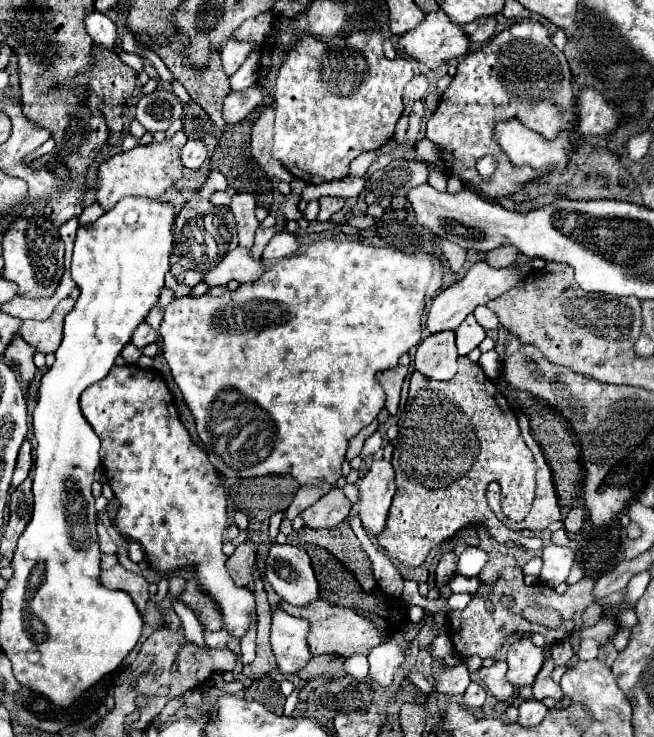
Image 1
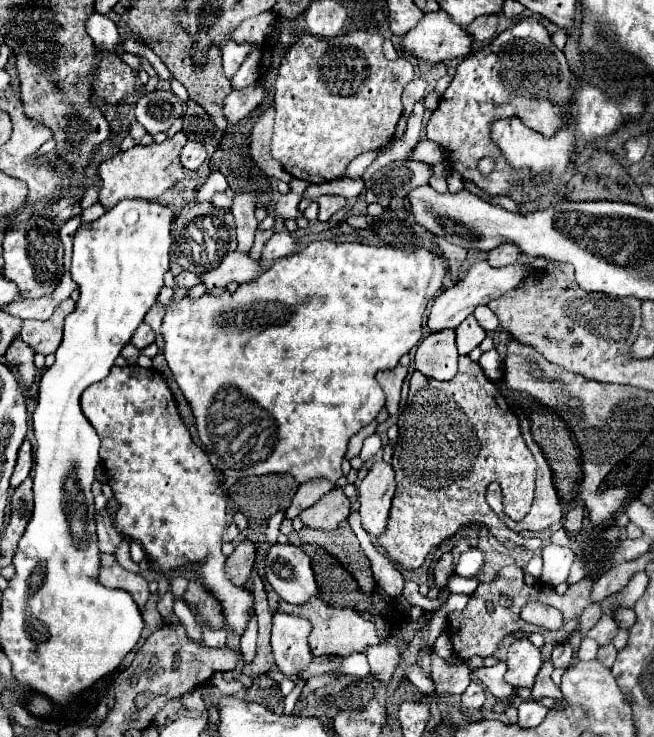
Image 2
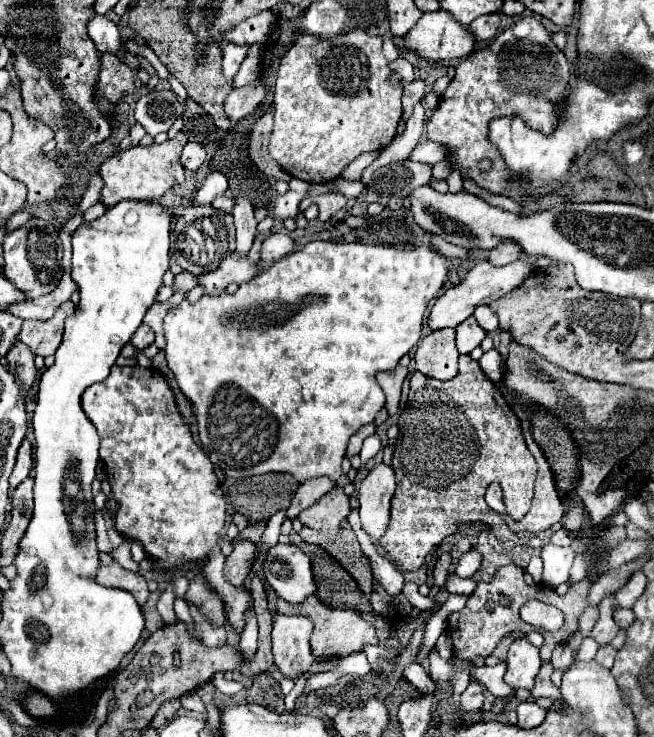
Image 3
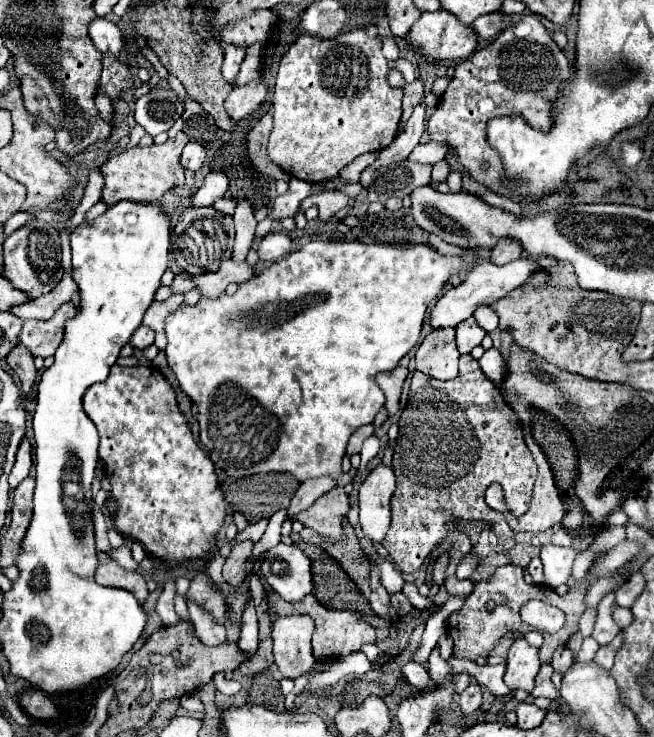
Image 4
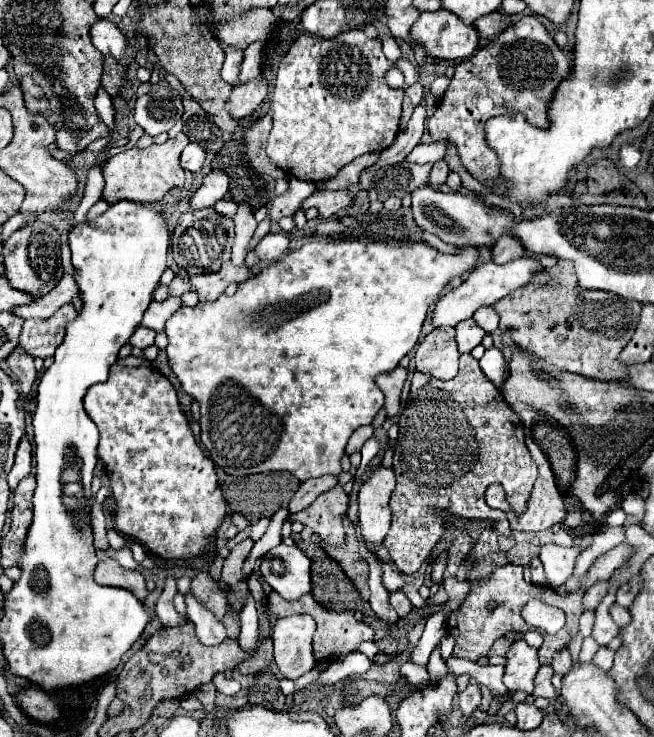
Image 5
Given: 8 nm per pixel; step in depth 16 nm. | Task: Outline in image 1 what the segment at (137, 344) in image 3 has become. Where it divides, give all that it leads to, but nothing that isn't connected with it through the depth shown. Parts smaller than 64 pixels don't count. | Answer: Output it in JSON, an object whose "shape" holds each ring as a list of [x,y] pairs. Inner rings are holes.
{"shape":[[[146,322],[140,324],[140,328],[136,328],[136,332],[134,332],[134,336],[132,336],[132,344],[142,350],[144,346],[148,346],[148,344],[152,344],[152,342],[156,342],[156,332],[154,332]]]}

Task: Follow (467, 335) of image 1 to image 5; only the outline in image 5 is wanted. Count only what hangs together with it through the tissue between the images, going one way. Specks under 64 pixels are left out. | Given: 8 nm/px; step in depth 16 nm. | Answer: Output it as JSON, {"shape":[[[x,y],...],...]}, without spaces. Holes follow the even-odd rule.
{"shape":[[[472,318],[460,322],[456,326],[456,342],[458,342],[458,350],[464,354],[464,352],[470,352],[474,346],[478,346],[484,338],[484,330],[480,326],[476,326],[476,322]]]}

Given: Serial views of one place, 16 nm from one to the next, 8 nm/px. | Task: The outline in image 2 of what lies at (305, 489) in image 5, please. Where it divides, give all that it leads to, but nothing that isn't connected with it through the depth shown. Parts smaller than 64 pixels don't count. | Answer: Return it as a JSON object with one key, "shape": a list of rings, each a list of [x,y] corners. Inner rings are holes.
{"shape":[[[312,480],[312,482],[306,482],[306,484],[302,484],[300,488],[298,488],[298,492],[296,492],[296,496],[292,498],[292,504],[290,504],[290,508],[286,510],[286,518],[296,518],[304,508],[308,508],[308,506],[312,506],[314,502],[318,502],[328,490],[332,490],[332,482],[330,480]]]}

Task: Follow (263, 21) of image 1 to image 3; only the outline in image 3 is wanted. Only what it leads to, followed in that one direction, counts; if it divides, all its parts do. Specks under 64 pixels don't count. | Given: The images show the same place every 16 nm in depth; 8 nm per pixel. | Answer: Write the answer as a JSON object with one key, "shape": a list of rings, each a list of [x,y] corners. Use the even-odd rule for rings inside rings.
{"shape":[[[270,10],[258,12],[256,16],[250,16],[248,20],[242,20],[238,26],[232,26],[224,32],[224,42],[232,44],[254,44],[254,42],[266,42],[268,26],[276,22],[276,16]]]}

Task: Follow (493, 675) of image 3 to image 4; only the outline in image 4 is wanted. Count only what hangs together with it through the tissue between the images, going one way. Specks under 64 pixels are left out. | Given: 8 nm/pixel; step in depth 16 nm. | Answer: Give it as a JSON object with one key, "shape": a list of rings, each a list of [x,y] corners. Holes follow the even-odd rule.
{"shape":[[[448,660],[448,664],[450,664],[454,674],[468,672],[470,678],[474,678],[478,684],[486,686],[496,696],[508,696],[510,694],[508,686],[502,682],[504,664],[498,664],[498,666],[478,666],[476,662],[470,662],[470,660]]]}

